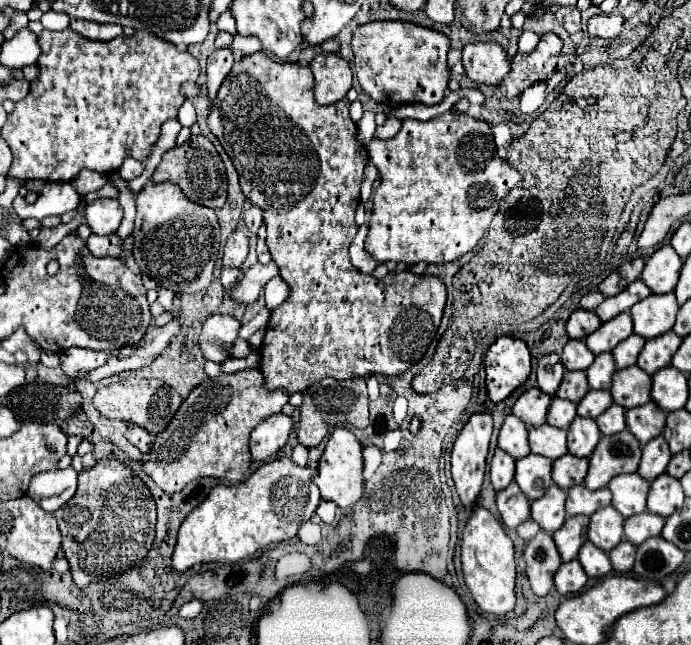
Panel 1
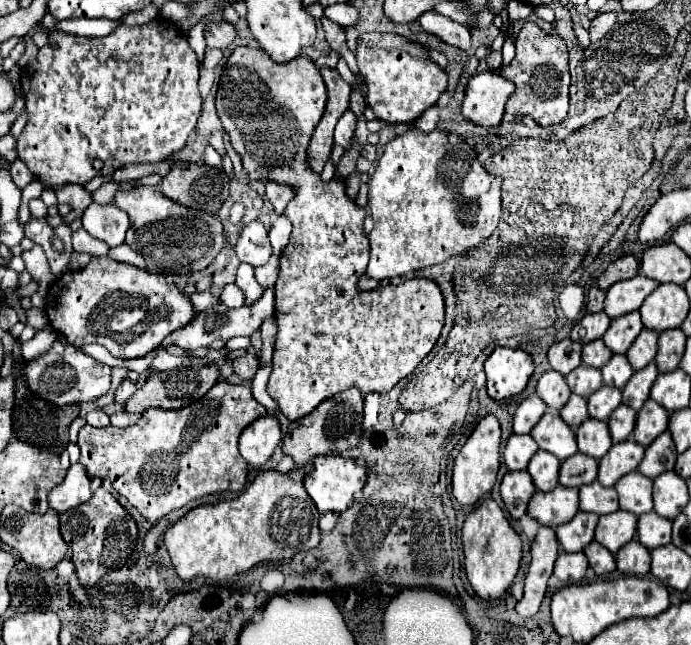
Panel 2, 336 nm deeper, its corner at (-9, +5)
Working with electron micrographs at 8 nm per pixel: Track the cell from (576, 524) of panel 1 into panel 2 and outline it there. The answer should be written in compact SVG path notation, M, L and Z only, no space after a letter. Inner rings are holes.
M579 511L575 515L575 519L571 519L569 523L559 525L555 529L555 533L557 533L557 539L559 539L561 547L565 551L569 551L569 553L583 551L593 541L593 533L595 533L597 519L599 519L599 515Z

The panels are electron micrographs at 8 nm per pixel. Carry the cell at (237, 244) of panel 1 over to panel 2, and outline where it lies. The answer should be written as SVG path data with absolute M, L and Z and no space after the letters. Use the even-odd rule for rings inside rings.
M251 221L249 225L245 225L237 239L235 251L237 251L239 261L243 263L249 263L253 267L265 265L269 257L273 255L265 225L261 221Z

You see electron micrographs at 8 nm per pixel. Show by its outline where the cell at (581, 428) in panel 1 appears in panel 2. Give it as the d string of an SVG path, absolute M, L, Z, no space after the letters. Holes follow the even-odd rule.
M591 417L585 419L579 425L575 435L577 435L579 451L589 457L595 457L595 459L601 459L609 451L609 447L613 445L607 423L599 421L599 419L591 419Z

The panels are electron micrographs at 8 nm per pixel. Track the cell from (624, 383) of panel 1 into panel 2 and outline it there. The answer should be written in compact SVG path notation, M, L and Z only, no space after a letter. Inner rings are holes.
M649 363L645 369L635 371L623 389L623 403L629 405L631 409L639 411L643 407L643 403L649 399L649 391L651 391L651 385L653 385L657 373L659 371L657 371L655 363Z

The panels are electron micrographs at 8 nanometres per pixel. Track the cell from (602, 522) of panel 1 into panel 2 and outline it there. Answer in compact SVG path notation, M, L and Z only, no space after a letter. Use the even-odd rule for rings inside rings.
M615 511L609 515L601 515L597 529L595 529L595 541L607 547L611 553L617 553L625 543L629 543L635 537L637 531L637 517L627 511Z

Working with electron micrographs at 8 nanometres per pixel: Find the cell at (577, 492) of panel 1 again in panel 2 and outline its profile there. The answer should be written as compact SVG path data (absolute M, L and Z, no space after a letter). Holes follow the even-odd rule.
M601 483L583 485L579 489L579 509L591 511L597 515L607 515L619 509L617 503L617 491L613 487L603 487Z

